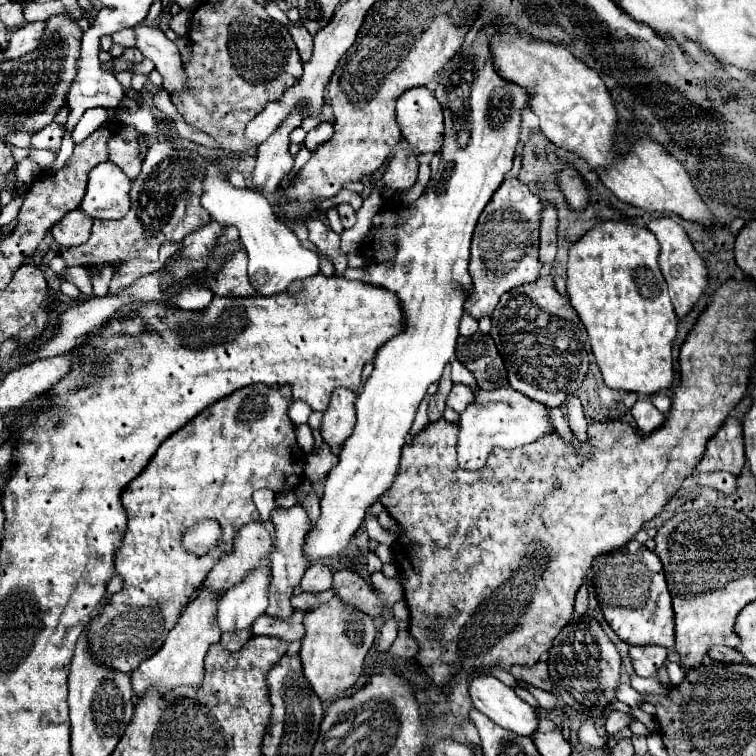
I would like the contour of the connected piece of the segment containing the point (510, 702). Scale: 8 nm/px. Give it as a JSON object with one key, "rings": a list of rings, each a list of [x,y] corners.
{"rings":[[[476,675],[468,683],[468,695],[472,699],[472,705],[488,715],[496,725],[518,735],[530,737],[534,733],[538,725],[534,709],[516,697],[516,693],[496,677]]]}

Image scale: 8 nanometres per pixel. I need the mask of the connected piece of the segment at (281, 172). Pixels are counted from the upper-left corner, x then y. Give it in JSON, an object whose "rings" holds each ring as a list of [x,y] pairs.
{"rings":[[[292,113],[284,123],[278,127],[274,135],[268,137],[258,147],[256,155],[256,167],[252,173],[252,187],[260,193],[276,193],[280,187],[280,181],[292,171],[294,159],[288,153],[290,147],[290,131],[300,127],[304,115],[302,113]]]}

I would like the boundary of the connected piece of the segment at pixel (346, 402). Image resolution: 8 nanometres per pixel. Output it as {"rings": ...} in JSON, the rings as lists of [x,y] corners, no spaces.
{"rings":[[[338,387],[338,391],[332,393],[330,405],[324,411],[322,419],[322,437],[330,447],[342,445],[356,423],[356,413],[354,413],[354,403],[356,403],[356,393],[348,391],[346,387]]]}

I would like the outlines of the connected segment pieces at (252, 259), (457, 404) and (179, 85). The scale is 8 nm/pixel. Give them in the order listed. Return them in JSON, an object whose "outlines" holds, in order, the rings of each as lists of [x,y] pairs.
{"outlines":[[[[208,167],[204,179],[204,193],[202,193],[202,207],[222,225],[234,225],[240,231],[240,241],[248,251],[248,275],[250,283],[258,295],[276,295],[288,291],[294,281],[308,279],[318,273],[318,255],[312,249],[302,247],[296,233],[278,219],[270,201],[244,187],[234,187],[224,175],[218,173],[216,167]]],[[[454,385],[448,399],[446,399],[446,407],[454,409],[456,413],[462,413],[468,407],[468,403],[472,403],[472,399],[474,399],[474,389],[472,387]]],[[[138,25],[136,47],[144,57],[154,61],[158,73],[162,75],[162,87],[168,93],[184,91],[184,87],[188,87],[188,79],[184,79],[184,67],[180,61],[178,47],[164,35],[162,29]]]]}

